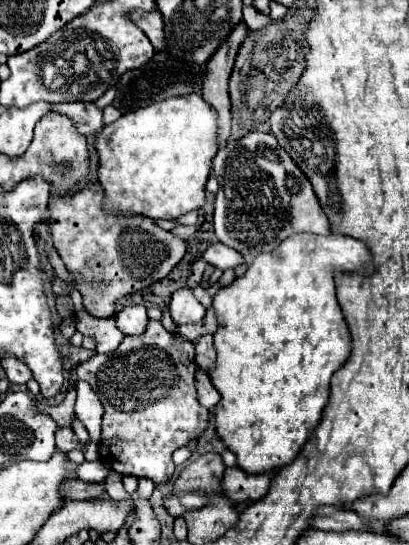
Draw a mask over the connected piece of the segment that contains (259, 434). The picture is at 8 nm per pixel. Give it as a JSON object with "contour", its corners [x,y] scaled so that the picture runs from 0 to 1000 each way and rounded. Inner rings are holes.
{"contour":[[[726,429],[711,433],[707,440],[692,440],[667,462],[638,466],[619,477],[619,484],[604,492],[604,499],[589,510],[575,510],[570,521],[535,528],[535,536],[521,547],[521,565],[531,576],[531,591],[545,598],[526,609],[526,675],[516,679],[516,705],[526,716],[540,723],[535,741],[526,745],[526,785],[531,800],[545,807],[545,815],[579,837],[579,855],[609,870],[633,870],[672,859],[692,859],[697,851],[711,851],[746,815],[746,804],[756,804],[756,793],[765,793],[770,778],[785,771],[785,756],[800,745],[804,734],[804,697],[814,683],[824,683],[851,661],[858,648],[858,615],[848,600],[834,561],[819,543],[819,514],[814,499],[819,495],[873,495],[878,488],[902,481],[902,459],[878,444],[858,440],[834,429],[800,429],[800,433],[775,433],[775,429]]]}

